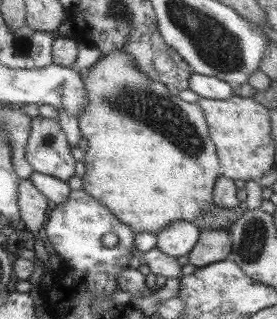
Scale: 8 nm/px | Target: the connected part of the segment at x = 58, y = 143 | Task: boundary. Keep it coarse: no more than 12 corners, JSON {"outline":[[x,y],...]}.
{"outline":[[57,118],[31,119],[24,157],[35,172],[66,182],[74,174]]}

